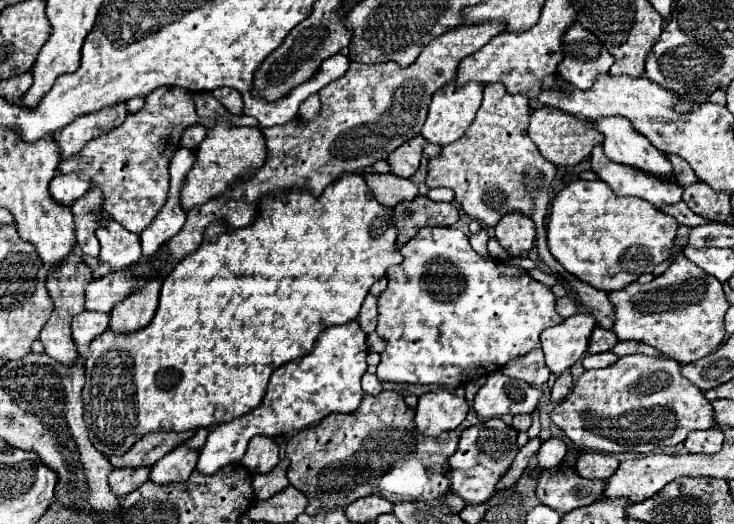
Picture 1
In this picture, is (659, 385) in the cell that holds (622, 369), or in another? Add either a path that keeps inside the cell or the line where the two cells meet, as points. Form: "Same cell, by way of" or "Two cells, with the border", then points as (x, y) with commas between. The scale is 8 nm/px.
Same cell, by way of (637, 360)

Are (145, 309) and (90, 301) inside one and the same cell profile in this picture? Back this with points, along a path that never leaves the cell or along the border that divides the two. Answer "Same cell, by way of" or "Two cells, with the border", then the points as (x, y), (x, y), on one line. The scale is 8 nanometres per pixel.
Two cells, with the border (110, 313), (121, 300), (124, 300), (131, 292), (142, 288), (147, 283), (146, 276)

